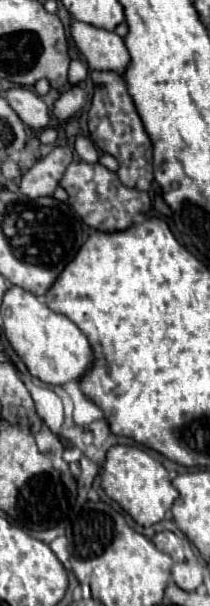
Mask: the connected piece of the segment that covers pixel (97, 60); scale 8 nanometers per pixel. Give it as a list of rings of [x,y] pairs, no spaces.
[[[72,19],[70,35],[72,35],[74,45],[86,57],[90,69],[116,71],[124,75],[130,63],[130,55],[124,47],[122,37],[118,37],[114,31],[106,31],[100,27],[92,27],[90,23]]]

